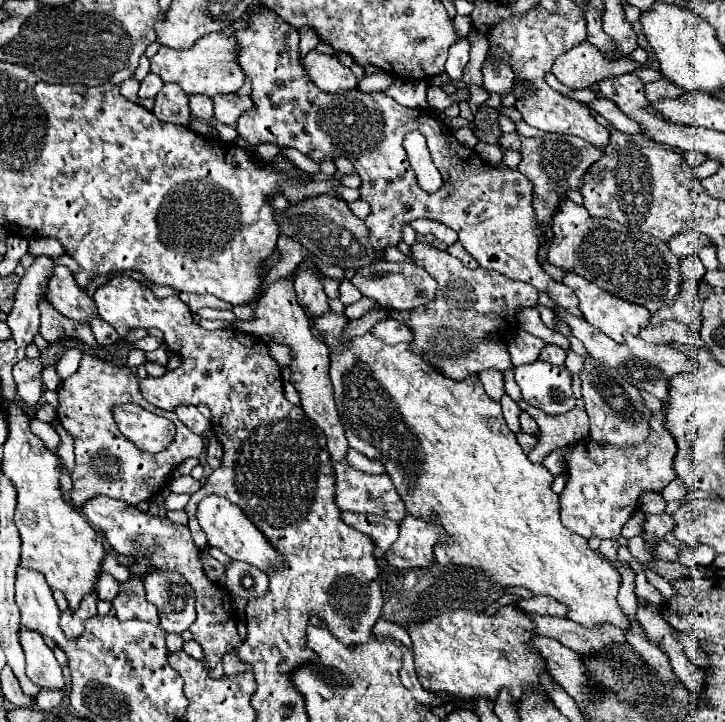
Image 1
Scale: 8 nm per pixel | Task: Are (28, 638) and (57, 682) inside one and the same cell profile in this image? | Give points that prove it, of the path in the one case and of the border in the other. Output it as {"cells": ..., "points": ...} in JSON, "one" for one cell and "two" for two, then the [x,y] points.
{"cells":"one","points":[[52,672]]}

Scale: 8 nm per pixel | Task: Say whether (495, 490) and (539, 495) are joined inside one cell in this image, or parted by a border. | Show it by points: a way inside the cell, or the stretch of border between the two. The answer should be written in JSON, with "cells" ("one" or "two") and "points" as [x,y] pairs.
{"cells":"one","points":[[517,488]]}

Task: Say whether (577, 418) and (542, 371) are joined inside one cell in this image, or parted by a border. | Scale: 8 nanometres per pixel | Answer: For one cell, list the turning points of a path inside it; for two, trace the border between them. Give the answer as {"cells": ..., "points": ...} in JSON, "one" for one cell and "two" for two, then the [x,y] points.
{"cells":"two","points":[[523,400],[528,405],[537,407],[545,414],[551,416],[568,414],[572,409],[577,408]]}

